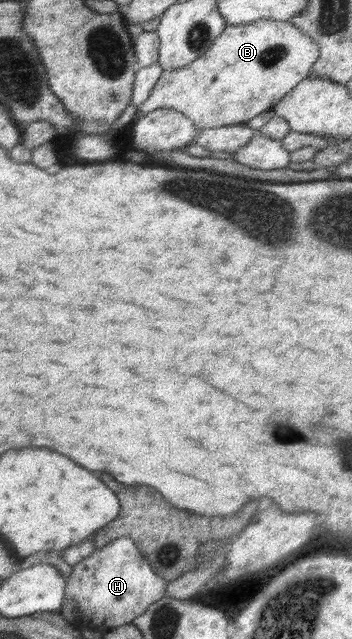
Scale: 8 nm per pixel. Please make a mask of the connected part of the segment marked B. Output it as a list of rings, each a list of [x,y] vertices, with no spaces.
[[[269,18],[241,24],[226,24],[215,43],[186,66],[162,70],[157,83],[150,91],[143,105],[137,107],[136,121],[151,111],[168,108],[186,115],[199,128],[216,128],[235,124],[245,124],[259,113],[276,106],[300,81],[310,74],[312,65],[317,61],[319,46],[291,22]]]

